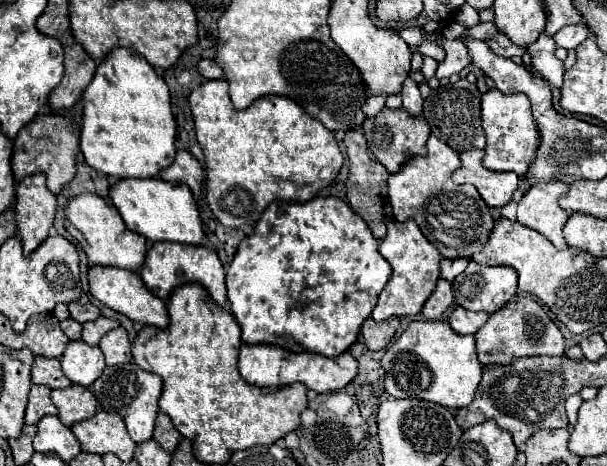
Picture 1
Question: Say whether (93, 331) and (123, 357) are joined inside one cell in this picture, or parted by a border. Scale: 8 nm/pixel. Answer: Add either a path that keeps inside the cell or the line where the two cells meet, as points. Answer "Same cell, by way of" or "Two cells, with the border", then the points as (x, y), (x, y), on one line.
Two cells, with the border (98, 346), (98, 344), (101, 342), (101, 339), (107, 333), (109, 333), (109, 331), (112, 331), (113, 329), (116, 329), (120, 326)

